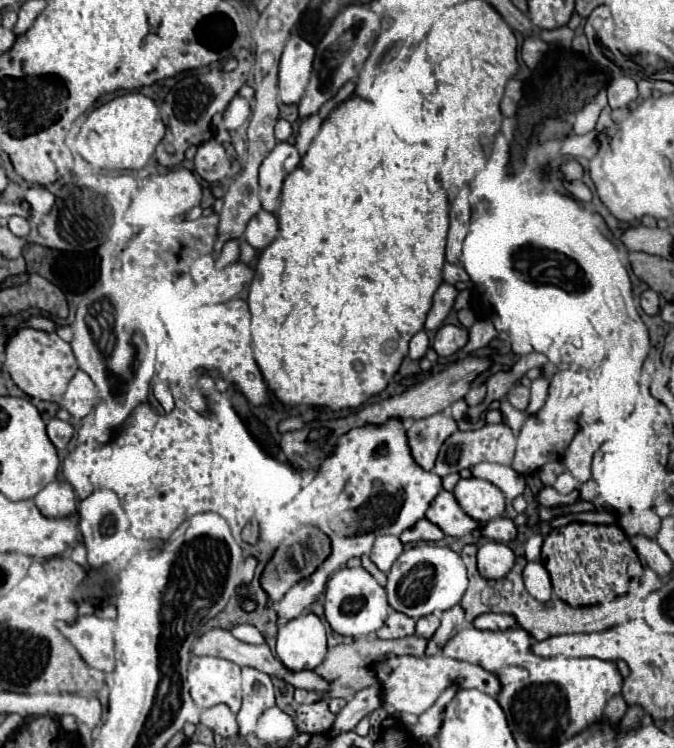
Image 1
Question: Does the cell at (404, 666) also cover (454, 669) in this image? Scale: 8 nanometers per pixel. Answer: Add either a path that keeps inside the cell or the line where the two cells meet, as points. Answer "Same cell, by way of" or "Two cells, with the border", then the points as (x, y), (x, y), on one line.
Same cell, by way of (421, 669)

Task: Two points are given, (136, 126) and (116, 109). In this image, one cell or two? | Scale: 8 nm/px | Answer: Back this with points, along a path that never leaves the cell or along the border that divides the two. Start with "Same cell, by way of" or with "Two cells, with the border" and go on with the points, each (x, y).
Same cell, by way of (127, 118)

